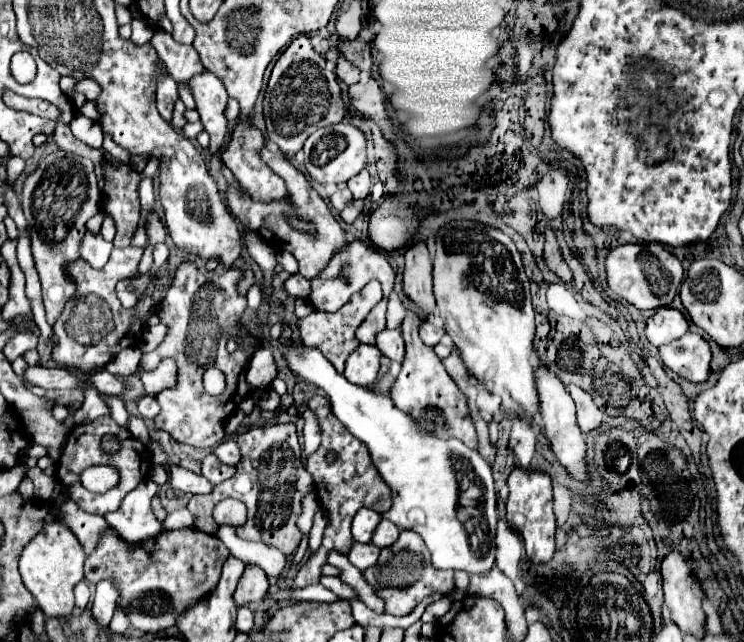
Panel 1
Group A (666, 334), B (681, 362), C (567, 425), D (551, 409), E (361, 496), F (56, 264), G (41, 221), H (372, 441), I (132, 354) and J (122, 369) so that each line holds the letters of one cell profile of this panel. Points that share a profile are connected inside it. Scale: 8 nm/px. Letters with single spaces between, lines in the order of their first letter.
A
B
C D
E
F G
H
I J

